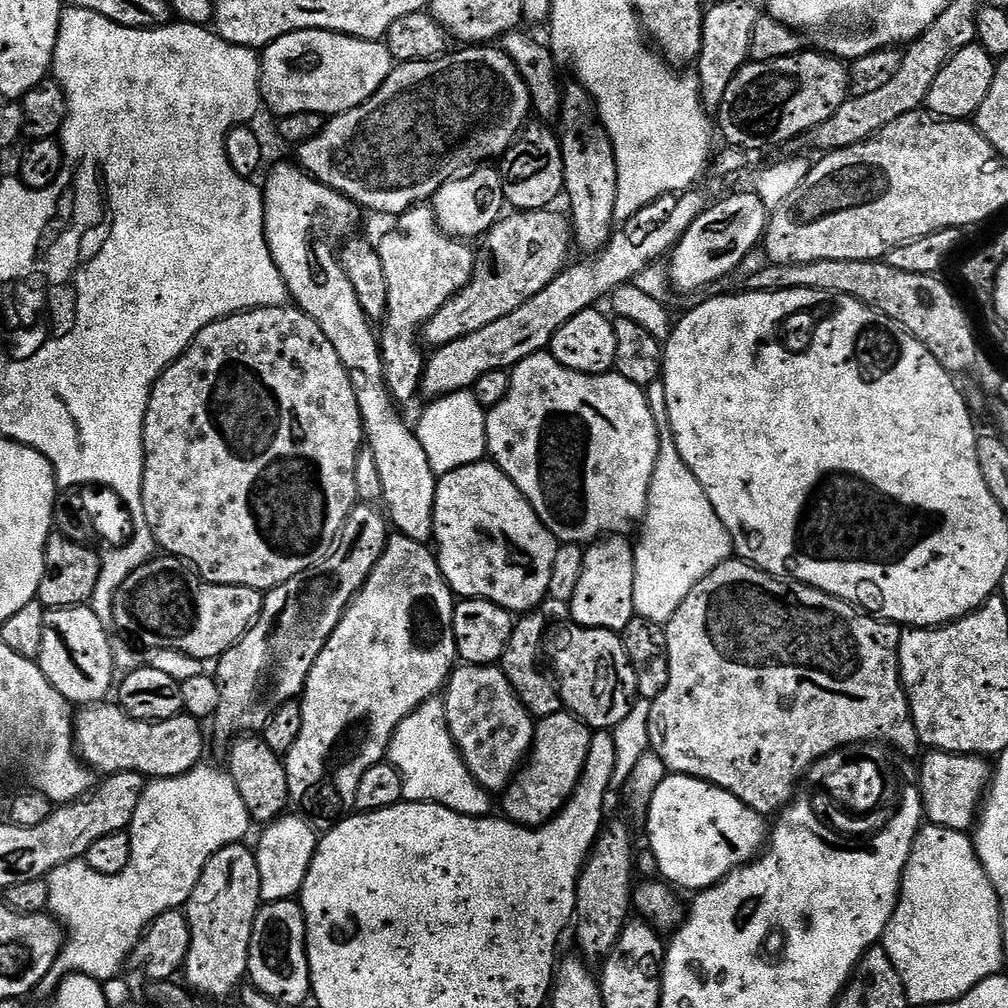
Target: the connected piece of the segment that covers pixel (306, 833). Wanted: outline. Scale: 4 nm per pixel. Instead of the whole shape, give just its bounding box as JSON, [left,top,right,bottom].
[255,814,318,902]

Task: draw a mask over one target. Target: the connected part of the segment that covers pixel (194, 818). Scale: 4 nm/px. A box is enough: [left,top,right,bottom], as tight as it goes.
[34,762,253,997]

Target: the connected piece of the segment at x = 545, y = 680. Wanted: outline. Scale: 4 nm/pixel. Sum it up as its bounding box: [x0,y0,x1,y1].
[498,610,565,721]

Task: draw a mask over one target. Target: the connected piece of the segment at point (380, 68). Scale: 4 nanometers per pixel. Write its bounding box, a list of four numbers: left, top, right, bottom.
[260,30,394,118]

